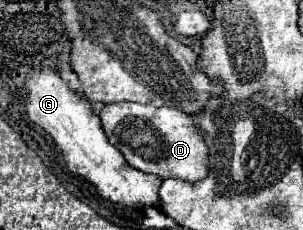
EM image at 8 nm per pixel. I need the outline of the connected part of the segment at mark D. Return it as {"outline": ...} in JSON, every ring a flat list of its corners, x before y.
{"outline":[[116,102,116,104,106,104,100,112,100,122,102,128,106,128,106,136,108,140,124,154,126,162,136,168,142,170,146,174,156,174,162,180,166,178,182,178,188,182,198,182,206,176,206,158,208,158,208,150,204,144,204,138,196,132,192,118,188,114,184,114,178,108,170,108,170,106,162,106,156,108,152,104,136,104,136,102]]}

